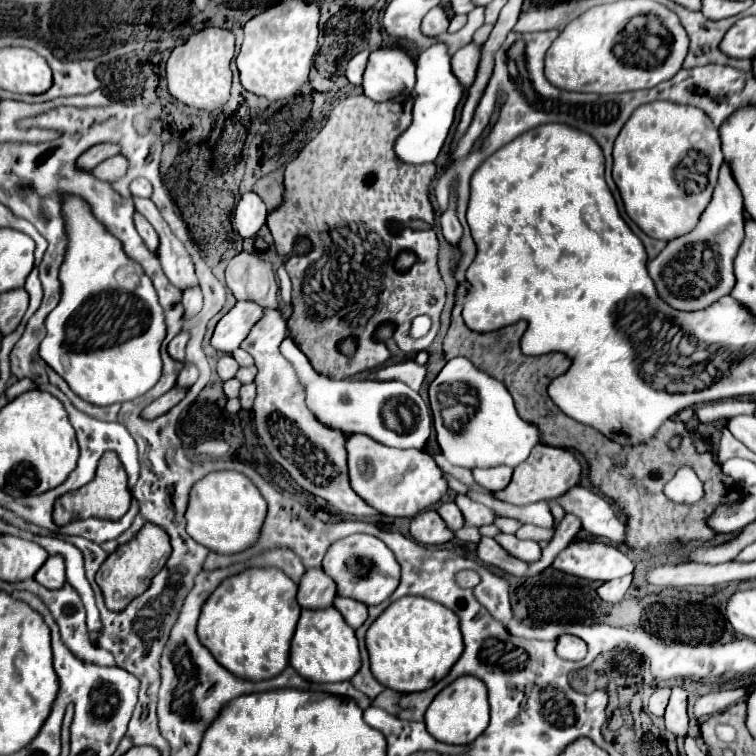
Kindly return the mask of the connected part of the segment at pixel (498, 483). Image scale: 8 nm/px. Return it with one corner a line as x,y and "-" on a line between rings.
507,466
485,468
485,470
473,470
475,482
481,484
483,488
491,490
491,492
505,490
505,486
511,482
511,474
513,474
513,470
509,470

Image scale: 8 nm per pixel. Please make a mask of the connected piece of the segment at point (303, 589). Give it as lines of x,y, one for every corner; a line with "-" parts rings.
307,570
303,574
301,584
299,584
299,594
297,602
305,610
325,610
333,606
333,600
337,596
335,582
321,570

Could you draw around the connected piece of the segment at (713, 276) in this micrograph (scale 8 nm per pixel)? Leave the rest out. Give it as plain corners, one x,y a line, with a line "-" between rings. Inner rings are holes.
727,164
721,166
719,182
715,186
713,198
697,228
681,238
675,238
665,246
665,250
647,264
649,276
655,282
659,298
675,310
697,312
715,304
719,298
727,296
735,286
733,260
745,238
743,232
743,196
735,184
-
697,244
703,244
697,248

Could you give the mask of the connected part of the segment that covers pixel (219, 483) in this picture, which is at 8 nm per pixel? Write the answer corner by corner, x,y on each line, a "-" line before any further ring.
241,472
207,474
191,490
187,506
187,534
217,554
239,554
257,544
267,518
267,502
257,486

